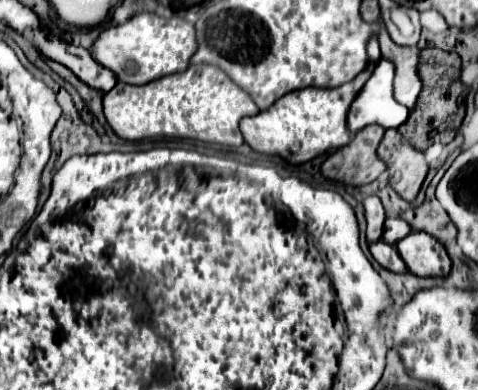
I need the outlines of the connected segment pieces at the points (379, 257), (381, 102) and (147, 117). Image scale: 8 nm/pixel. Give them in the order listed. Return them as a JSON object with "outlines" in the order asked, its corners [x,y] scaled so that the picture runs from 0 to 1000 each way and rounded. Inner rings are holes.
{"outlines":[[[[782,618],[774,623],[774,649],[778,659],[803,685],[803,690],[816,690],[816,695],[828,695],[828,700],[845,700],[854,695],[849,674],[841,669],[837,649],[824,638],[824,628],[808,623],[808,618]]],[[[795,151],[778,197],[753,228],[728,285],[728,331],[745,341],[749,331],[791,315],[808,331],[833,331],[854,305],[854,279],[824,254],[824,167]]],[[[435,162],[397,167],[381,187],[347,192],[305,218],[247,213],[218,244],[218,295],[243,346],[264,362],[377,351],[498,377],[510,367],[498,326],[502,305],[536,295],[540,285],[540,269],[510,228],[502,228],[460,172]]]]}

